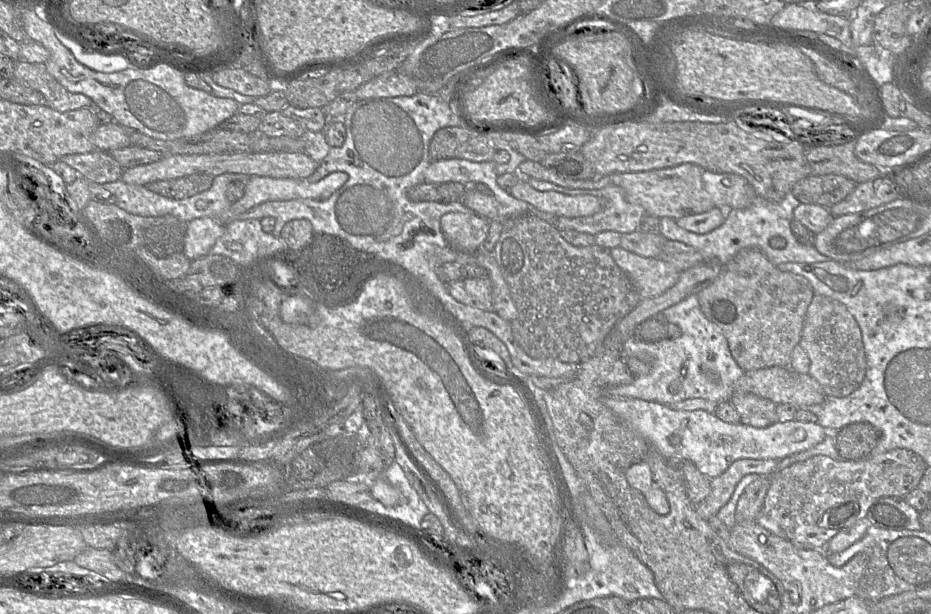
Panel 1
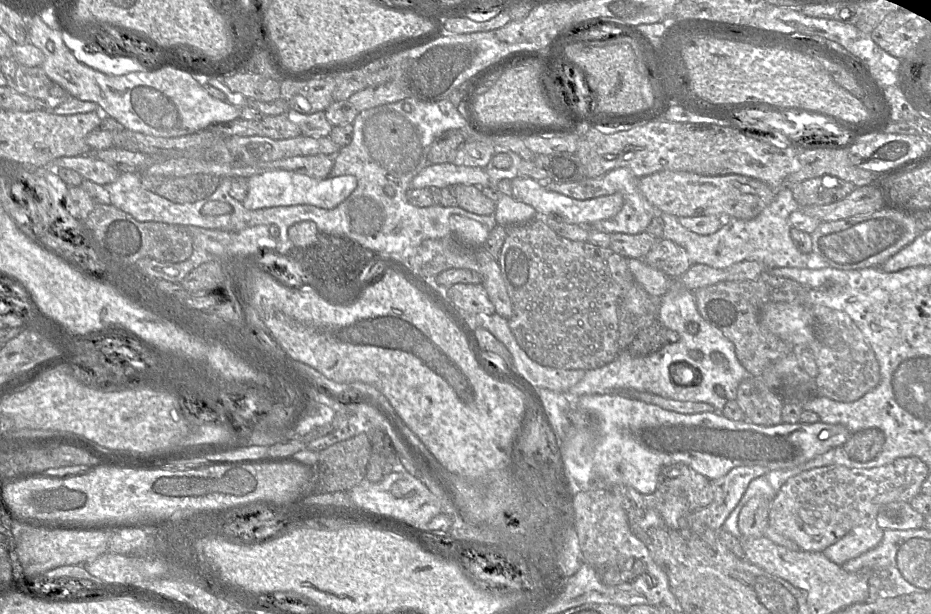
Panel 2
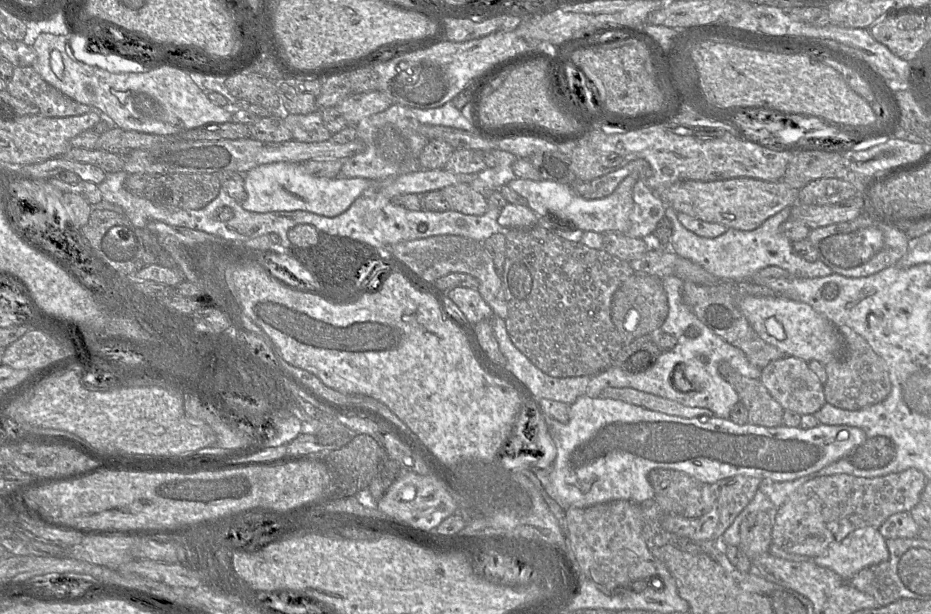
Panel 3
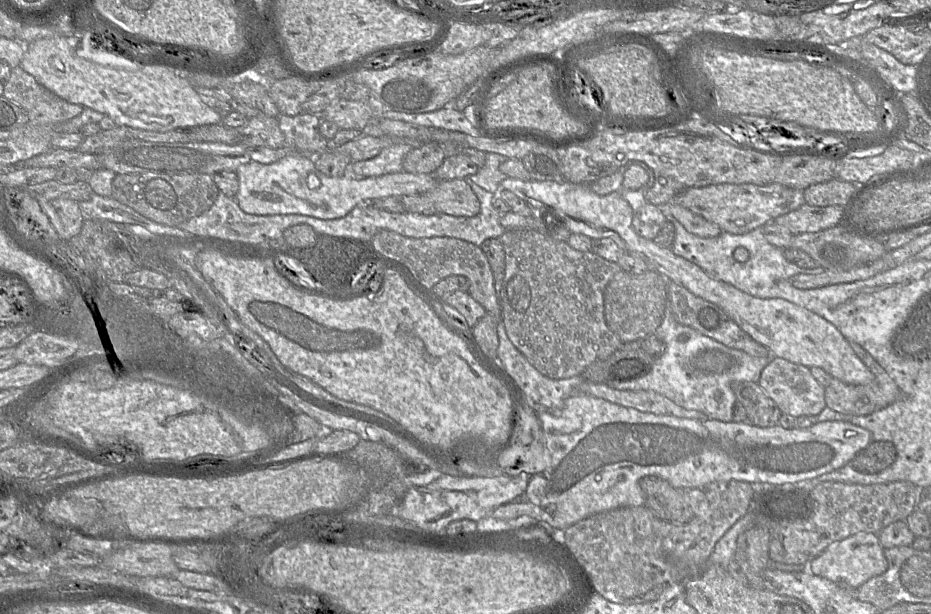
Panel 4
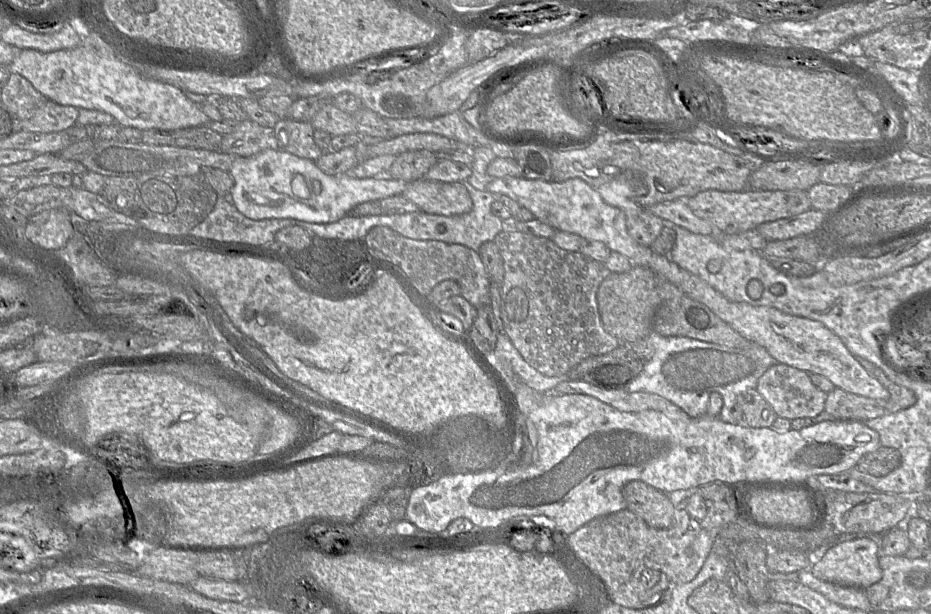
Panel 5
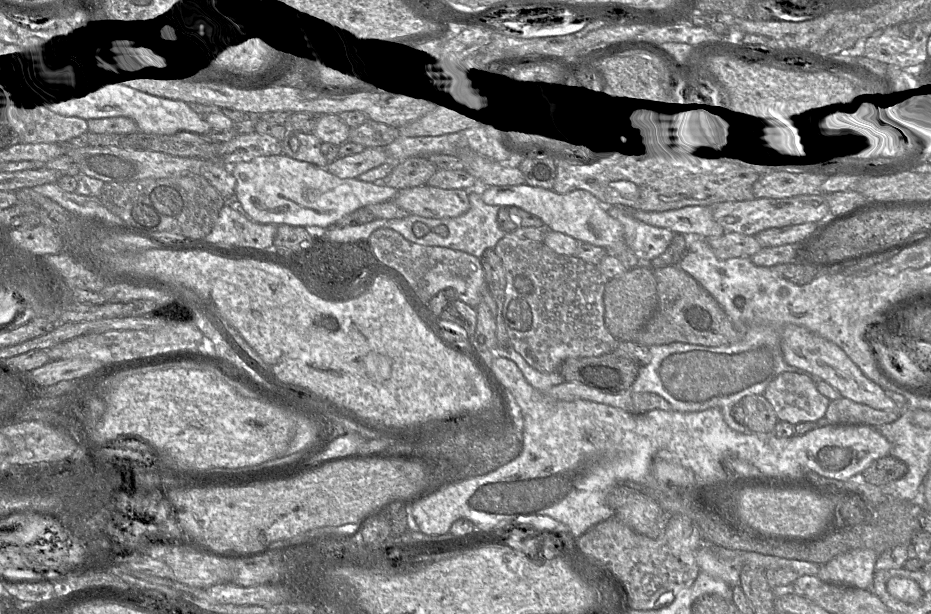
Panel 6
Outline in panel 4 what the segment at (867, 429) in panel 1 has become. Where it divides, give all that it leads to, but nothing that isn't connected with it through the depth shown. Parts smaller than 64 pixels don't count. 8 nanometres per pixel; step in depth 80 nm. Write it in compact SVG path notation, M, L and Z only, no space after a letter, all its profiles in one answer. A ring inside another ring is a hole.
M872 441L860 450L848 463L863 473L878 473L891 466L897 458L897 450L891 442Z

